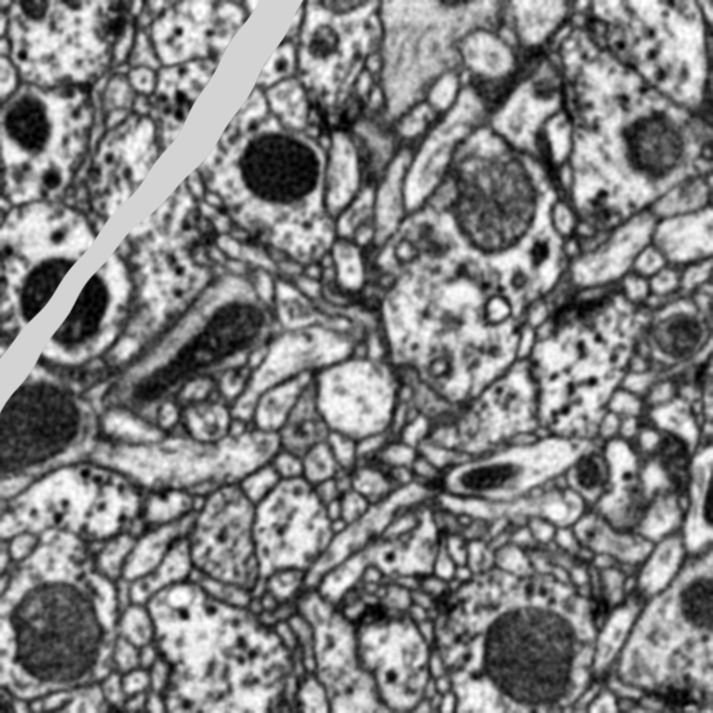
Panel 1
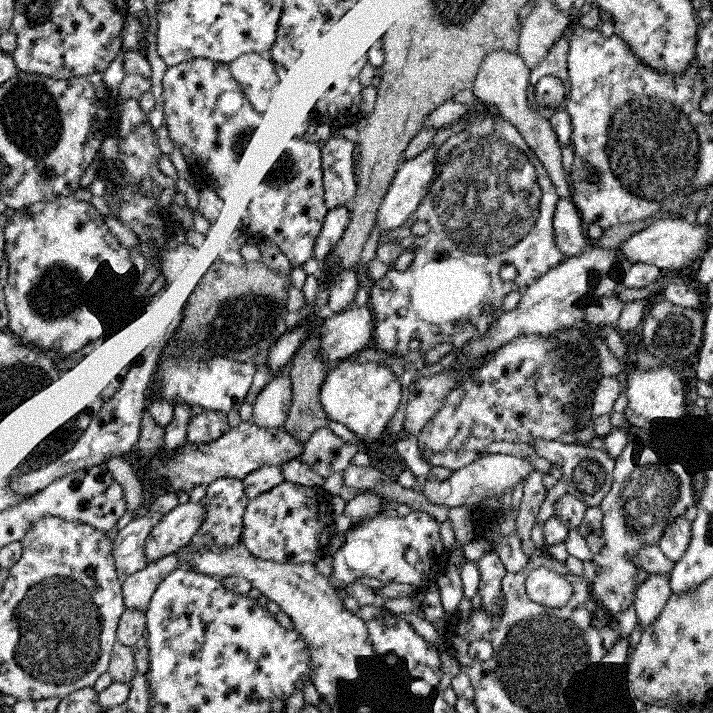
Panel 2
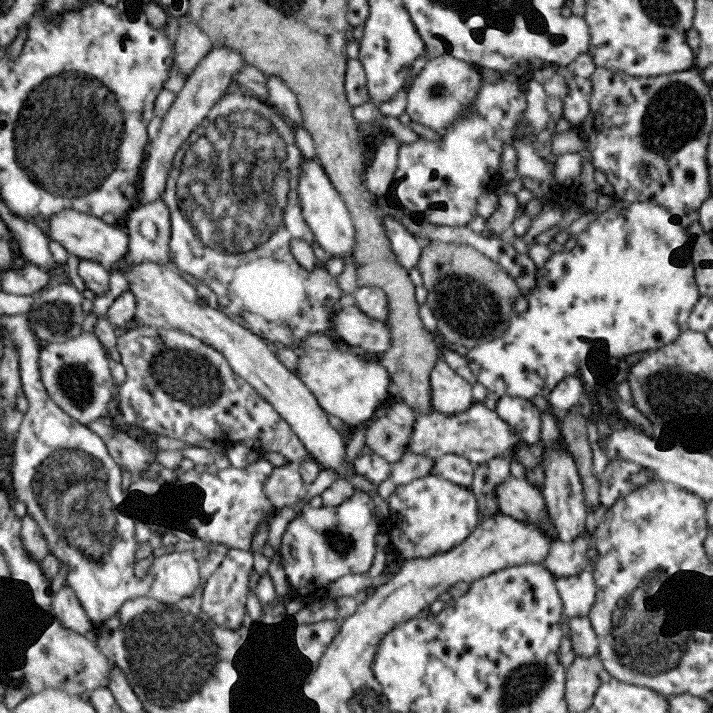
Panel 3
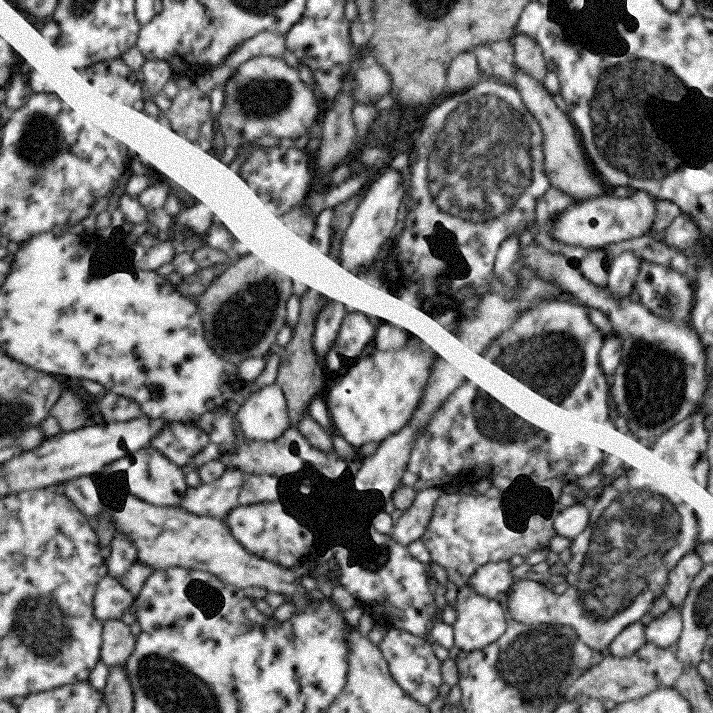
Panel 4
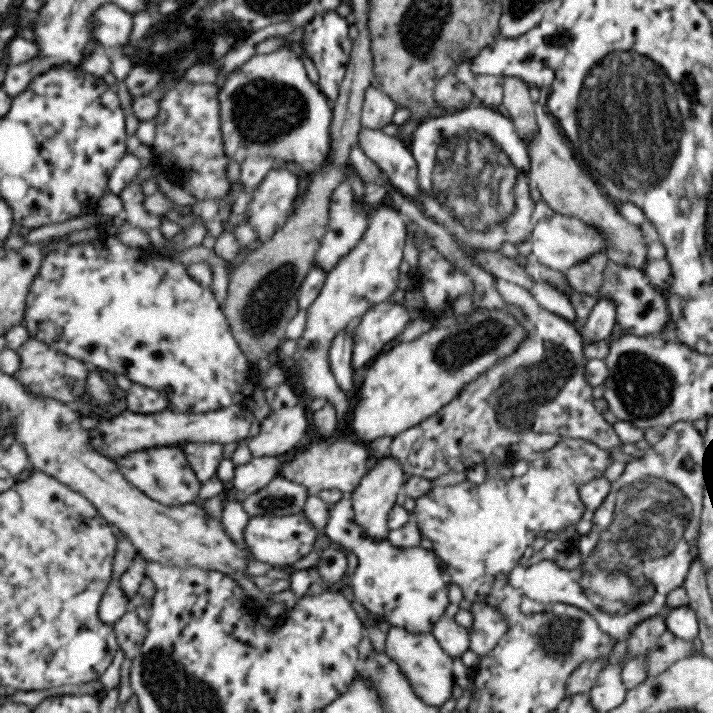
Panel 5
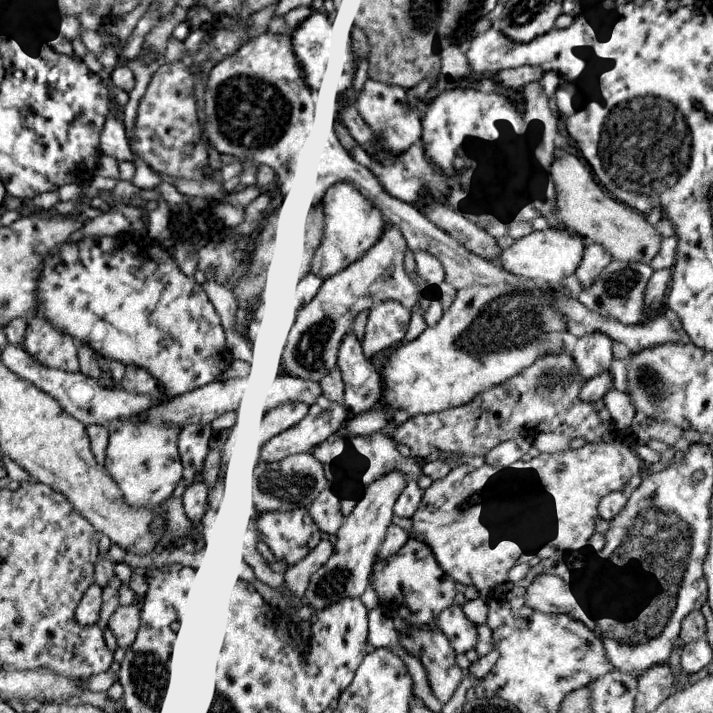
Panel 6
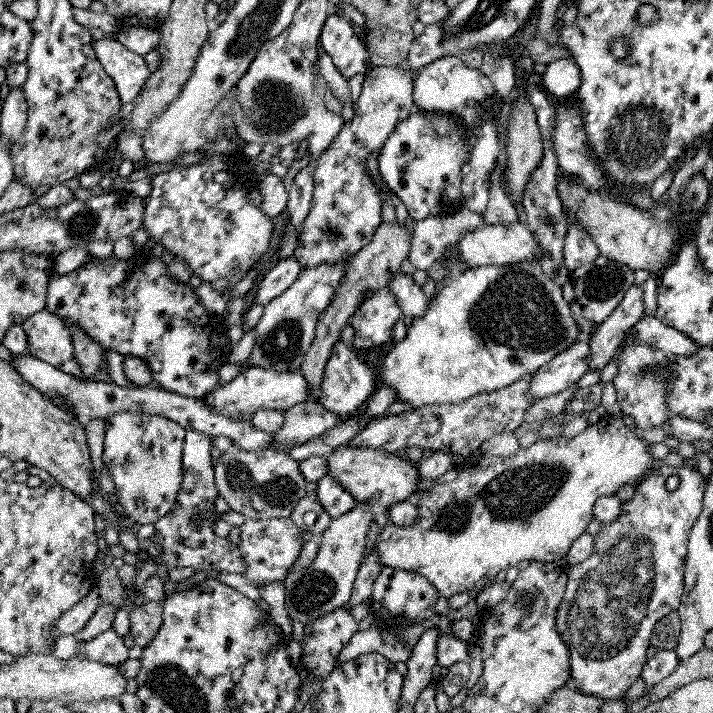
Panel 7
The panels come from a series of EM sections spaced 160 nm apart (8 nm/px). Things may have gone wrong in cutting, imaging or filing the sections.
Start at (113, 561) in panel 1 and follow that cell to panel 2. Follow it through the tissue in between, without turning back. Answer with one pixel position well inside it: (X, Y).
(130, 552)

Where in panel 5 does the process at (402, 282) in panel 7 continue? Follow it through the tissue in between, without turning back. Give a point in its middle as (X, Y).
(368, 274)

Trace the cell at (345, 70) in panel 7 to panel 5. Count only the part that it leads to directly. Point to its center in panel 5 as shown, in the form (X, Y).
(325, 43)

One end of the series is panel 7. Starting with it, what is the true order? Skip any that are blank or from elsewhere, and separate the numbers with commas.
7, 6, 5, 4, 3, 2, 1

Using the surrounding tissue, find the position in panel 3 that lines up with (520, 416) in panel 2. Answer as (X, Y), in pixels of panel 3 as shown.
(201, 409)

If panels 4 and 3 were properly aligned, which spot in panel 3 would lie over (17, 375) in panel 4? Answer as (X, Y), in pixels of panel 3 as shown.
(665, 354)

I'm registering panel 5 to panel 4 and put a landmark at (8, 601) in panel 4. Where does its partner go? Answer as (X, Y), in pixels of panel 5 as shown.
(23, 597)

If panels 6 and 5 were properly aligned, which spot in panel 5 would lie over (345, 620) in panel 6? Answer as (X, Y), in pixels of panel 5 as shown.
(333, 626)

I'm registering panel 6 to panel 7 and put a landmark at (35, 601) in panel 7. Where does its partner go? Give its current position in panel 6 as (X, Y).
(31, 607)

